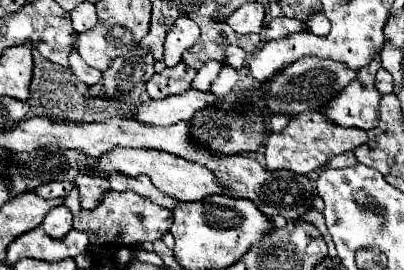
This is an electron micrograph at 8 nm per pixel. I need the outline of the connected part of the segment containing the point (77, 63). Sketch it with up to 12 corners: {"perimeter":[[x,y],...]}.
{"perimeter":[[73,40],[73,54],[69,54],[71,72],[85,84],[95,84],[101,72],[87,66],[77,52]]}

